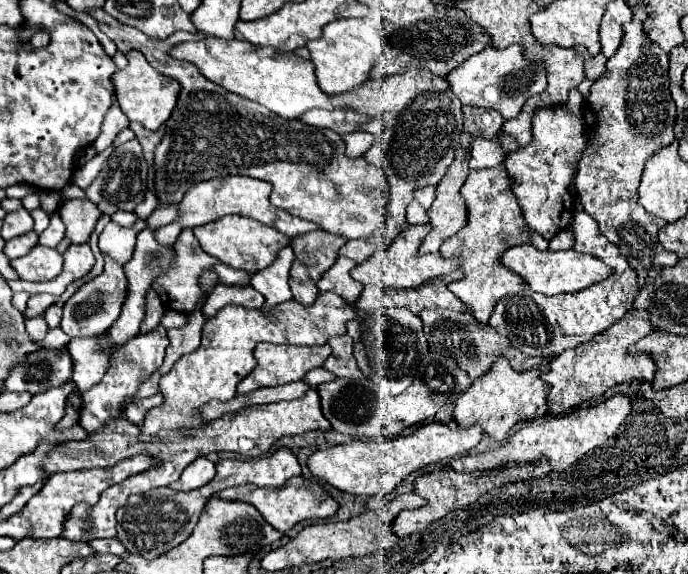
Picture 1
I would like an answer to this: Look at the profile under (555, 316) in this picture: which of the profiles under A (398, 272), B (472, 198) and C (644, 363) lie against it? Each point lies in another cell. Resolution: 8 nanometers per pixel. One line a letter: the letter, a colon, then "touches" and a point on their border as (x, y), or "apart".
A: apart
B: touches (502, 297)
C: touches (594, 335)

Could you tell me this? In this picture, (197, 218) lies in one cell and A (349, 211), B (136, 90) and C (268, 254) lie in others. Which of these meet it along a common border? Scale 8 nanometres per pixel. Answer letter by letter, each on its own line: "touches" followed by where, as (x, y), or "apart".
A: touches (268, 197)
B: apart
C: touches (246, 217)

